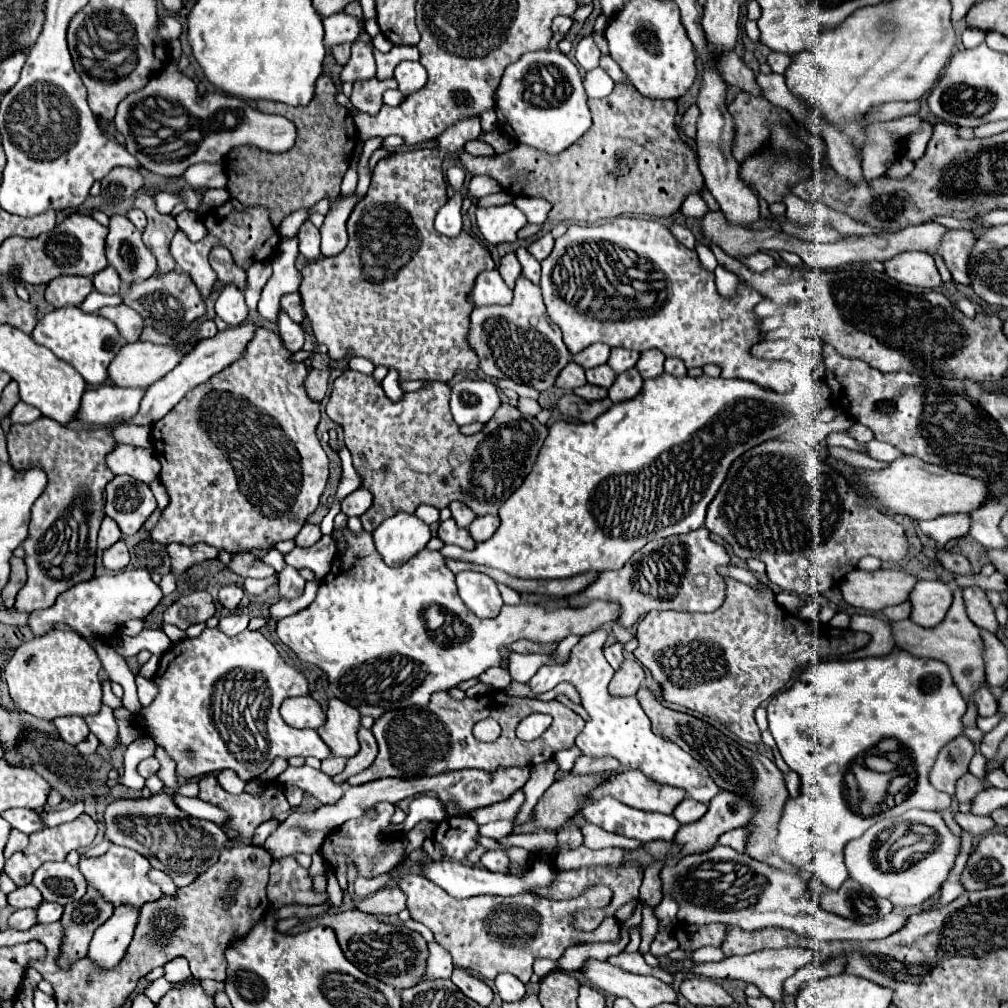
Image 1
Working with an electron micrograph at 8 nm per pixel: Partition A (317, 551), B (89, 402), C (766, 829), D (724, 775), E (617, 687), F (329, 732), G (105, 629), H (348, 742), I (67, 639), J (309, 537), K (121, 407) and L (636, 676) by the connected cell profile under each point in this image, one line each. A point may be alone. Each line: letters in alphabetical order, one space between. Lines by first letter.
A
B K
C D
E L
F H
G
I
J

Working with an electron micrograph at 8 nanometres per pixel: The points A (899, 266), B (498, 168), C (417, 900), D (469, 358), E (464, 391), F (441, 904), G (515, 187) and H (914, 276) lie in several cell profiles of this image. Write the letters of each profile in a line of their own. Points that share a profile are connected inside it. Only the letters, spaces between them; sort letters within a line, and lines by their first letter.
A H
B G
C F
D
E

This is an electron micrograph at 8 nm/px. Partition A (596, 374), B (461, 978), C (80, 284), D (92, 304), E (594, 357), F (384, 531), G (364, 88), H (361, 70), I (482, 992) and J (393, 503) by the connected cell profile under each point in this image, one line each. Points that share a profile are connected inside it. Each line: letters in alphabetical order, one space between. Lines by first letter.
A
B I
C
D
E
F
G
H
J

